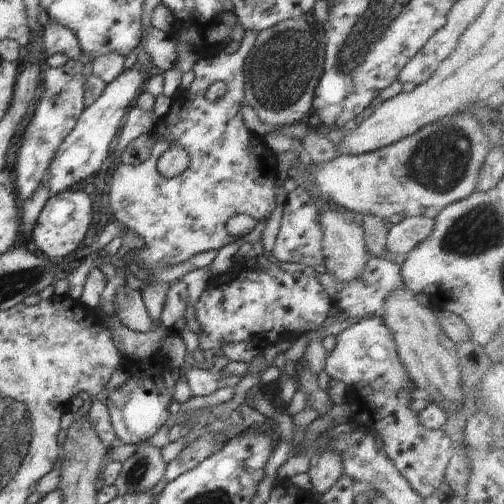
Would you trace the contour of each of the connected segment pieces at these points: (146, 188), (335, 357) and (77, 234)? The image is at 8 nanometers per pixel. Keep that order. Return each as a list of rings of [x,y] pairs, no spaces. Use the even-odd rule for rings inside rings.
[[[243,30],[243,40],[241,44],[239,44],[238,50],[234,53],[226,54],[224,52],[216,52],[214,54],[208,54],[206,56],[200,56],[198,61],[195,62],[192,68],[192,72],[194,72],[194,80],[188,90],[181,91],[180,94],[173,98],[171,102],[171,107],[169,111],[162,115],[156,126],[154,128],[154,132],[158,135],[158,141],[156,142],[154,148],[152,148],[152,152],[150,156],[139,165],[125,165],[121,162],[113,168],[113,173],[109,176],[109,183],[111,184],[110,190],[108,192],[108,198],[111,200],[111,206],[113,208],[114,217],[120,221],[122,225],[126,228],[131,228],[135,230],[144,238],[145,240],[145,247],[143,249],[137,250],[130,250],[135,251],[136,255],[133,256],[131,263],[131,268],[144,280],[150,278],[153,273],[153,269],[158,266],[159,264],[178,264],[179,262],[184,262],[188,260],[190,257],[198,254],[199,252],[206,252],[206,250],[220,250],[226,244],[232,244],[232,242],[236,242],[236,244],[244,244],[245,242],[250,242],[255,247],[255,250],[261,252],[262,247],[262,232],[264,232],[264,228],[266,228],[266,224],[268,220],[270,220],[270,215],[276,208],[276,204],[278,200],[275,199],[275,189],[274,183],[277,181],[279,171],[278,166],[279,163],[277,161],[277,155],[274,154],[268,145],[265,142],[265,139],[260,135],[253,133],[250,129],[246,127],[244,123],[244,119],[242,119],[242,114],[239,111],[239,108],[245,104],[244,98],[244,61],[248,56],[250,50],[252,50],[252,46],[254,46],[254,42],[257,39],[257,32],[253,30]],[[220,81],[223,82],[224,86],[226,87],[226,92],[222,98],[218,100],[211,101],[208,100],[205,96],[205,90],[210,86],[213,82]],[[176,143],[179,144],[191,158],[191,163],[188,165],[188,168],[180,174],[180,176],[175,176],[174,178],[166,178],[163,177],[157,169],[157,160],[164,154],[164,151],[172,144]],[[234,214],[248,214],[248,216],[252,216],[254,220],[256,220],[257,224],[254,230],[249,234],[246,234],[242,237],[235,237],[233,235],[228,234],[226,231],[226,222],[228,218],[234,216]]]
[[[366,316],[338,334],[336,340],[325,360],[324,378],[344,382],[350,407],[348,422],[362,425],[382,440],[382,453],[422,498],[434,494],[445,480],[454,442],[444,430],[424,428],[410,409],[413,382],[397,355],[392,331],[382,318]]]
[[[66,189],[52,194],[44,204],[30,234],[30,244],[36,252],[46,254],[50,258],[64,258],[74,252],[90,230],[92,222],[93,202],[82,190]]]

